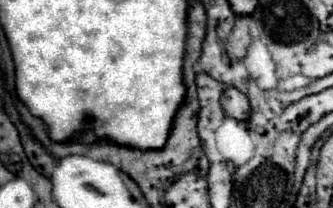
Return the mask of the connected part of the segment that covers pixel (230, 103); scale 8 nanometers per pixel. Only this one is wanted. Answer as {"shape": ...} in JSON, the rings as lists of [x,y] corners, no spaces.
{"shape":[[[232,86],[226,88],[220,102],[222,102],[222,108],[224,108],[226,116],[236,118],[236,120],[248,120],[248,116],[250,116],[250,102],[240,90],[236,90]]]}

